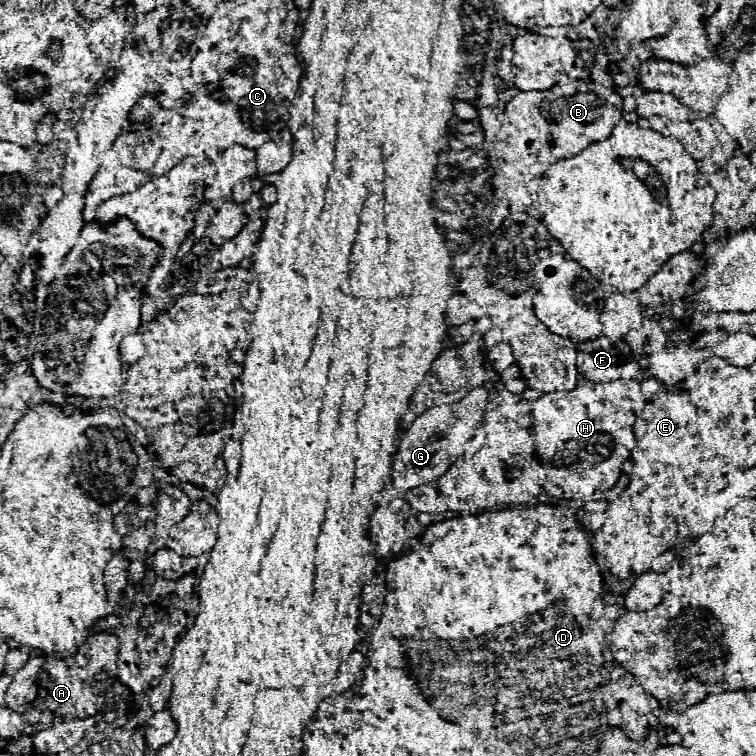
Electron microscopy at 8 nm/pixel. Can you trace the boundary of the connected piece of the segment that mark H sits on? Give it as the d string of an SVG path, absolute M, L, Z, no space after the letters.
M616 379L608 383L580 381L576 389L566 393L540 395L532 413L536 415L536 437L542 449L542 463L548 469L546 491L558 497L558 487L570 499L586 503L598 499L616 483L622 461L634 447L632 423L636 421L644 401L636 379Z

